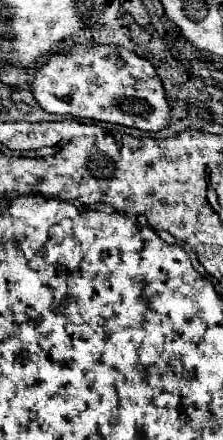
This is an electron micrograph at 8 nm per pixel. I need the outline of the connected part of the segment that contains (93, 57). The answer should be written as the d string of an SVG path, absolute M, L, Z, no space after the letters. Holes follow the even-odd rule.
M75 44L67 52L53 54L29 84L35 100L45 112L111 122L155 132L169 124L169 104L163 84L149 60L121 46ZM123 60L123 66L119 62Z

